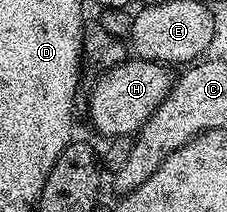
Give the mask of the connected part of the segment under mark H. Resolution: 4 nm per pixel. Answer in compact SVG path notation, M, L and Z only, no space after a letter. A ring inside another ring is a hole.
M127 58L122 64L107 69L96 77L97 85L89 96L89 120L97 132L102 132L105 138L114 136L132 137L151 118L151 114L161 105L163 98L173 88L174 77L169 76L170 69L164 64L156 64L150 60Z

